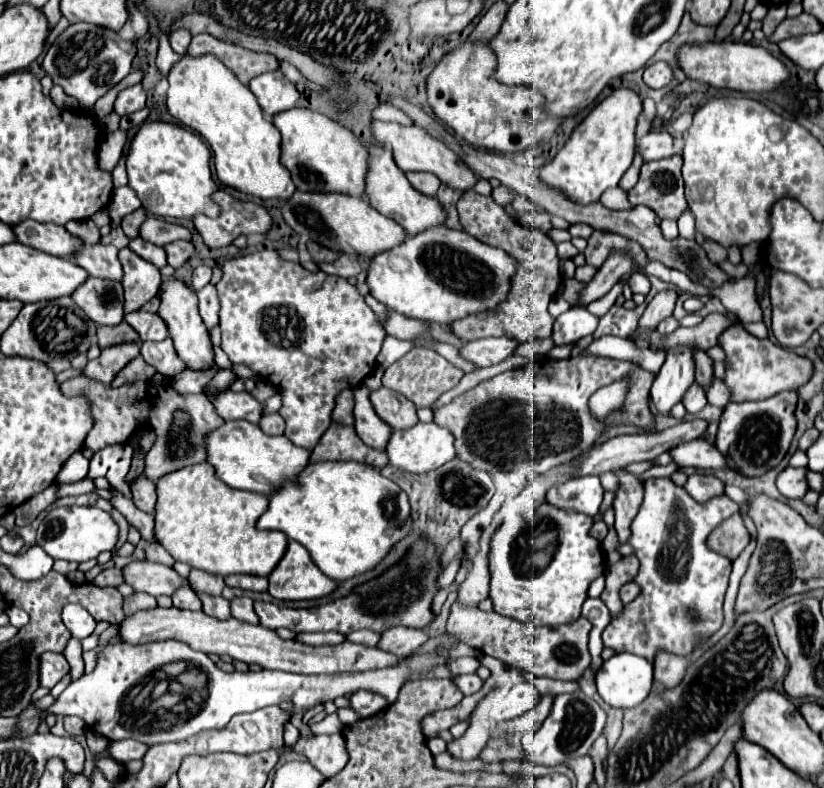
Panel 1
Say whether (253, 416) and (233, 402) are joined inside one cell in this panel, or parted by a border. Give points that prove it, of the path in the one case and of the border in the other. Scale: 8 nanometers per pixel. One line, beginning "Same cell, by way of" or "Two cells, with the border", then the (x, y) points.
Same cell, by way of (257, 409)

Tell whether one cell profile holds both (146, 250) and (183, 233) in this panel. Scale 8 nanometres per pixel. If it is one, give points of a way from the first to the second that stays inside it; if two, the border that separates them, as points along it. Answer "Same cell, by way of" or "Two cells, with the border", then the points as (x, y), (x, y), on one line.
Two cells, with the border (139, 235), (140, 238), (143, 238), (145, 241), (151, 242), (153, 245), (164, 247)

